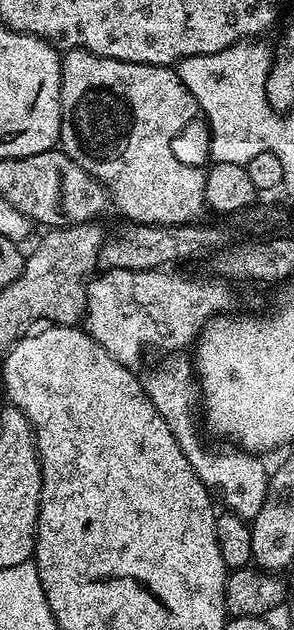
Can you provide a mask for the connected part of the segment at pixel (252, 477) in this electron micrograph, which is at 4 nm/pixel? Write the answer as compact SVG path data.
M153 367L149 371L149 376L144 376L143 386L145 395L155 405L159 417L167 421L167 429L171 429L191 469L195 469L195 473L210 492L216 493L219 499L221 494L222 501L229 506L226 508L240 519L251 521L256 517L259 509L263 509L263 501L267 497L270 472L265 471L256 454L243 451L236 445L230 446L230 451L216 451L201 440L201 435L197 432L197 411L199 415L202 402L201 394L195 386L194 368Z

